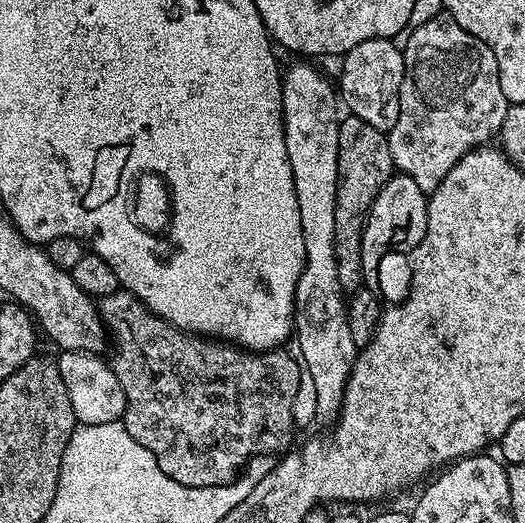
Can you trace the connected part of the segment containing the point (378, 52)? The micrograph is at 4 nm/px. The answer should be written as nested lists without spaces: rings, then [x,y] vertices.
[[[373,39],[360,41],[356,49],[340,59],[342,80],[337,80],[336,87],[345,110],[387,133],[396,125],[396,117],[400,117],[400,85],[404,81],[402,52],[403,48],[394,39]]]

